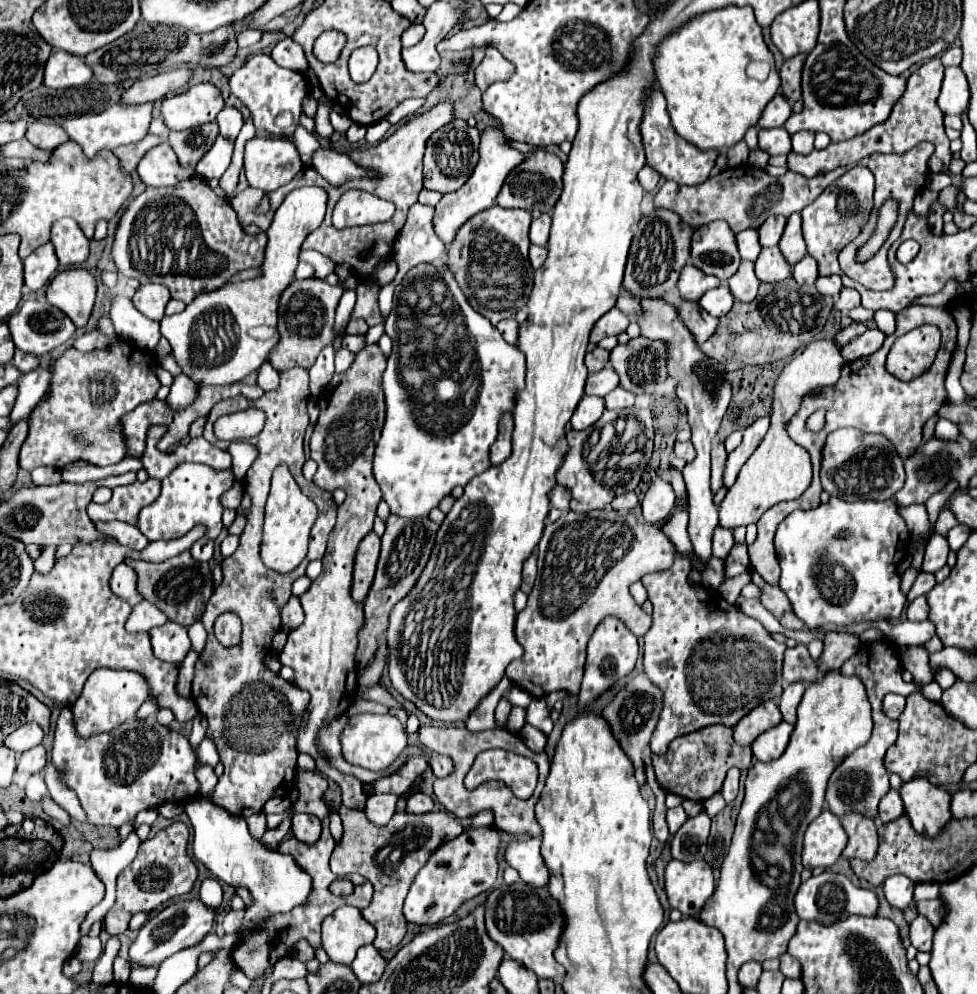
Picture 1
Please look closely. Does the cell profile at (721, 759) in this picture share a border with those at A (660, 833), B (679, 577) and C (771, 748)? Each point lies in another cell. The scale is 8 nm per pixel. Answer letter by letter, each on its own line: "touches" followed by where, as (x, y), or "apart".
A: touches (660, 784)
B: touches (689, 733)
C: touches (752, 753)

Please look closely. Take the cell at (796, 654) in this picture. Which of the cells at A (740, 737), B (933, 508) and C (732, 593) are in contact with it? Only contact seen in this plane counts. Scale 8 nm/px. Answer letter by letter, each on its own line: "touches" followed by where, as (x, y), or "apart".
A: apart
B: apart
C: apart

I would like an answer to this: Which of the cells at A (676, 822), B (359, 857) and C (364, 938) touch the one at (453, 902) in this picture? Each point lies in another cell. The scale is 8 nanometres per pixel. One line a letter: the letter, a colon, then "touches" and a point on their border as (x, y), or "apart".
A: apart
B: touches (419, 870)
C: apart

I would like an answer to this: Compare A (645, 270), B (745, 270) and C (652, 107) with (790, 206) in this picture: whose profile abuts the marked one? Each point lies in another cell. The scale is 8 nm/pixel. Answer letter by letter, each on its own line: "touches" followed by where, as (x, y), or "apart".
A: touches (677, 214)
B: apart
C: touches (687, 185)

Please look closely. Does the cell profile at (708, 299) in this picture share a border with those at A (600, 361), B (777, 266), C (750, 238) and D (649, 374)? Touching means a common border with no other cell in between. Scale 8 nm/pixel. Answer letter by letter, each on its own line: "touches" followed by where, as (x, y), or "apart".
A: apart
B: apart
C: apart
D: apart

